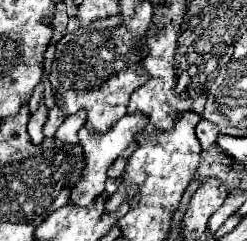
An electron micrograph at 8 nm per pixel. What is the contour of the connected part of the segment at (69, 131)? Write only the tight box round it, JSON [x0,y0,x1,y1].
[55,112,85,144]

